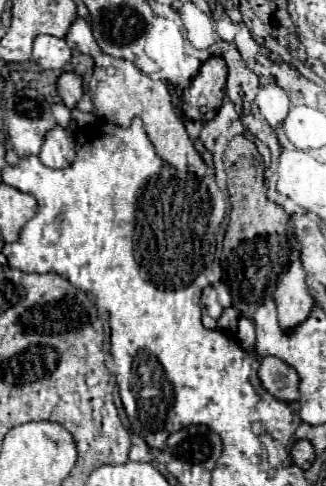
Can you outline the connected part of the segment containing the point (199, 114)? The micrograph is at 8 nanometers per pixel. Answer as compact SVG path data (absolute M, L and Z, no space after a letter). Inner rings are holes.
M210 57L202 63L198 75L192 79L182 95L182 111L188 121L206 123L216 115L224 97L226 75L228 67L224 59Z

